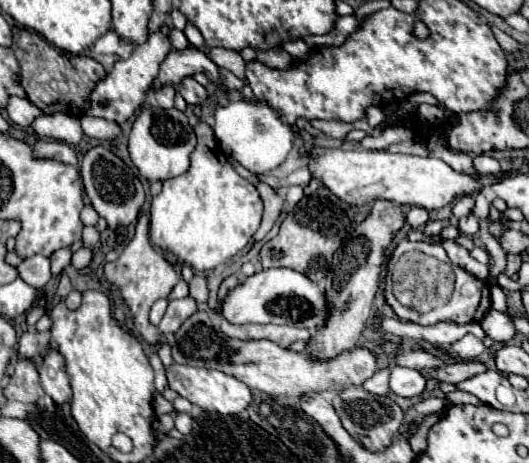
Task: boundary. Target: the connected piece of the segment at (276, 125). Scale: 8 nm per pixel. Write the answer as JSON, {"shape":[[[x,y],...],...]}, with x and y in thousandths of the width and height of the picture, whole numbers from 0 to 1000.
{"shape":[[[450,216],[435,220],[427,233],[408,233],[405,294],[423,333],[431,333],[480,376],[499,376],[526,363],[541,346],[544,328],[552,324],[552,302],[560,298],[548,272],[541,272],[503,220],[469,216]]]}

